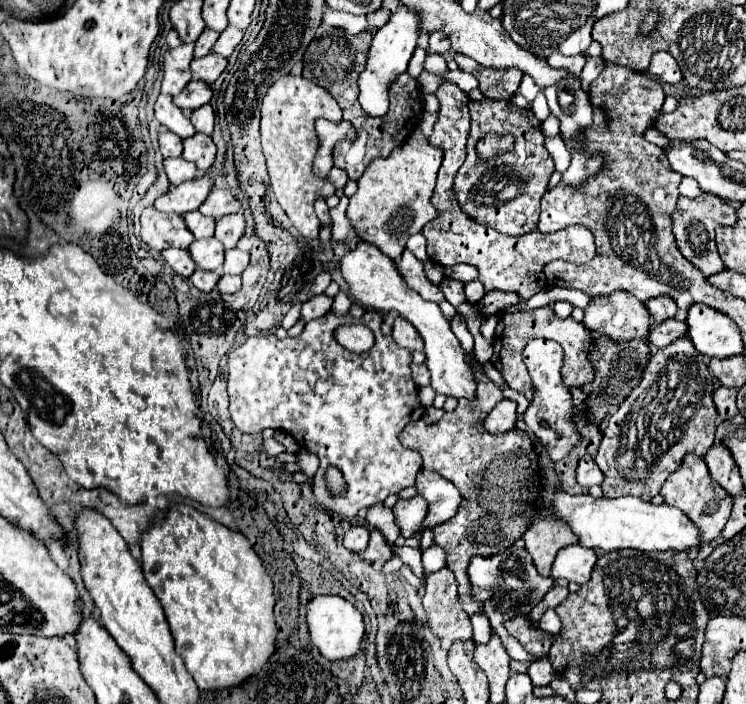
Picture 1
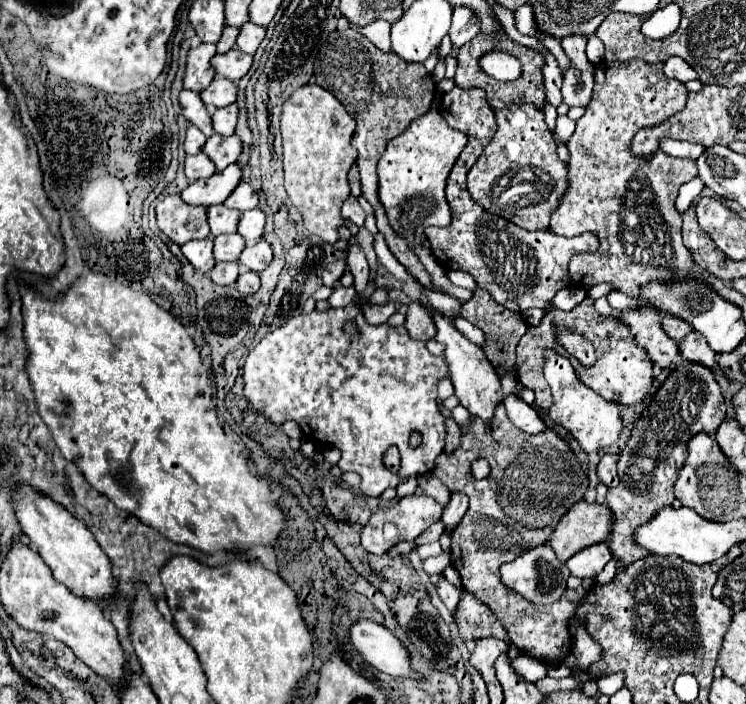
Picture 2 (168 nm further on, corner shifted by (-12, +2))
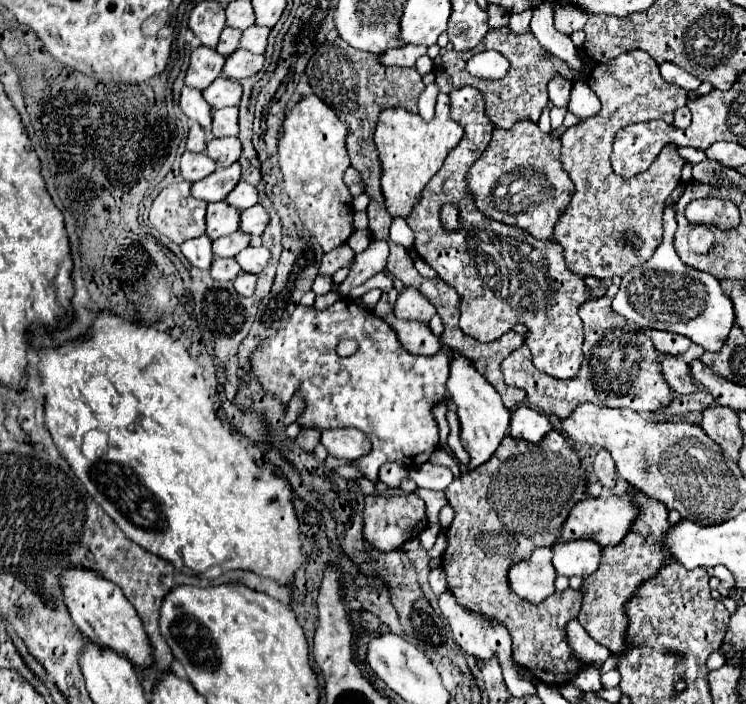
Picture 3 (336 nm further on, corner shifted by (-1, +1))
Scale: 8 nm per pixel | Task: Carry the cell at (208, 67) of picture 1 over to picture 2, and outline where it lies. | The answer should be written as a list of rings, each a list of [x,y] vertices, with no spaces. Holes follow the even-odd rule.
[[[232,49],[224,55],[216,55],[212,59],[212,67],[220,77],[226,77],[230,81],[240,81],[252,67],[252,55],[246,55],[240,49]]]

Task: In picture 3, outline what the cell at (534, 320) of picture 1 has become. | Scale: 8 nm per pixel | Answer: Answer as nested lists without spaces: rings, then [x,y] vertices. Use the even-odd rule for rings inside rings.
[[[597,298],[581,304],[579,316],[585,328],[585,360],[577,378],[559,380],[537,370],[533,366],[531,350],[527,344],[523,344],[519,350],[513,350],[501,364],[505,382],[509,386],[523,388],[527,392],[527,402],[535,410],[565,418],[581,402],[593,402],[607,408],[653,412],[673,400],[673,392],[661,378],[661,372],[657,368],[657,350],[653,348],[653,342],[649,342],[641,328],[633,326],[633,322],[627,322],[627,318],[621,318],[621,314],[613,312],[609,298]]]

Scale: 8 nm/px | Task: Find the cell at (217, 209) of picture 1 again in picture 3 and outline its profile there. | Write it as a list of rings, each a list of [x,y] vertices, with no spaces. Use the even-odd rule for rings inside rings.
[[[239,180],[239,184],[235,186],[235,190],[227,194],[225,202],[231,204],[231,206],[235,206],[241,212],[241,210],[251,208],[251,206],[257,204],[257,190],[255,190],[255,186]]]

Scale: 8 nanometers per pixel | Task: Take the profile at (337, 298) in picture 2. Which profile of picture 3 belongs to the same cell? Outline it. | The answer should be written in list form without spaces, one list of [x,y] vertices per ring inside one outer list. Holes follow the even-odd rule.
[[[371,240],[369,248],[361,254],[355,256],[355,264],[351,266],[351,272],[349,276],[337,286],[339,294],[343,298],[349,296],[349,290],[363,284],[367,278],[375,276],[377,272],[381,272],[387,264],[387,256],[389,256],[389,246],[385,242],[377,242],[377,240]]]

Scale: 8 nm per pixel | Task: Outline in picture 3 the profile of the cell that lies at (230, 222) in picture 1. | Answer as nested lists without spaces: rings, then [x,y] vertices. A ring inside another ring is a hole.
[[[255,204],[255,206],[241,212],[239,230],[243,230],[245,234],[251,234],[253,238],[259,238],[265,230],[267,222],[269,222],[269,216],[267,216],[265,208],[261,204]]]

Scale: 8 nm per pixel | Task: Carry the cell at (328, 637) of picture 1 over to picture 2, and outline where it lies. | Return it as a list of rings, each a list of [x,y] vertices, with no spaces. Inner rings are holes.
[[[368,619],[354,623],[350,629],[350,643],[378,671],[394,679],[422,679],[422,675],[410,667],[408,649],[384,625]]]

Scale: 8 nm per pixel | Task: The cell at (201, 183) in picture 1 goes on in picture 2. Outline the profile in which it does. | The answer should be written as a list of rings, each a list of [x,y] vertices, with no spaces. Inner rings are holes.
[[[232,163],[224,171],[218,171],[208,179],[190,183],[182,191],[182,199],[188,205],[204,205],[204,207],[218,205],[230,197],[230,193],[238,187],[240,179],[242,179],[242,169],[240,169],[240,165]]]

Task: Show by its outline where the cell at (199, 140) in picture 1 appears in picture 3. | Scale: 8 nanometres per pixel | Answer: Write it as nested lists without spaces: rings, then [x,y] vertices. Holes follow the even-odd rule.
[[[235,136],[229,138],[213,138],[211,142],[207,142],[205,154],[217,164],[217,168],[227,168],[233,162],[239,160],[241,156],[241,142]]]

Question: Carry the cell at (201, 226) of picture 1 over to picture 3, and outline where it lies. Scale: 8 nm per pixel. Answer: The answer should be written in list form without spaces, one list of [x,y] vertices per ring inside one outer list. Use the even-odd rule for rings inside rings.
[[[213,202],[207,206],[207,236],[211,240],[229,236],[239,230],[239,212],[227,202]]]

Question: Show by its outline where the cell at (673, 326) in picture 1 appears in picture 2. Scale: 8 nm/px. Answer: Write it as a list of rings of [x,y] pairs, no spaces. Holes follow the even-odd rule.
[[[692,331],[690,335],[686,335],[686,339],[680,343],[680,355],[684,361],[692,361],[692,363],[700,363],[706,369],[714,369],[714,373],[718,371],[716,365],[716,353],[708,347],[708,343],[704,341],[704,337],[696,331]]]

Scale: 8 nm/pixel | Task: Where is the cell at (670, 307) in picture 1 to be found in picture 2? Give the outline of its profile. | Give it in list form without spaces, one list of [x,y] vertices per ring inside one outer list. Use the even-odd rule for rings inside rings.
[[[664,315],[660,323],[662,323],[662,329],[666,331],[666,335],[670,339],[674,339],[676,343],[680,343],[692,331],[692,327],[688,327],[686,321],[682,321],[678,317],[672,317],[672,315]]]

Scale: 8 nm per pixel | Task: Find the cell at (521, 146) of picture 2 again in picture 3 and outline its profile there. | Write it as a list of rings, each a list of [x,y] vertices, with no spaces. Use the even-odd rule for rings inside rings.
[[[521,120],[509,130],[495,128],[489,146],[465,176],[477,208],[491,220],[523,228],[539,240],[551,240],[553,226],[573,194],[573,184],[561,170],[559,148],[559,138],[543,134],[531,120]],[[519,142],[531,144],[519,146]]]

